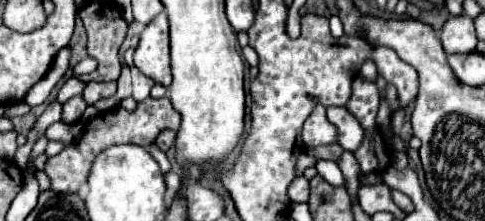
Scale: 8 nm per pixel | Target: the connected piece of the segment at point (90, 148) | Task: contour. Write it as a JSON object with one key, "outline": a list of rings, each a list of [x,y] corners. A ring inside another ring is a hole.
{"outline":[[[148,97],[146,101],[138,103],[134,111],[126,111],[126,109],[118,107],[114,111],[98,113],[96,117],[86,121],[84,133],[82,133],[82,137],[80,137],[80,141],[76,145],[66,147],[56,157],[48,157],[46,175],[50,177],[54,191],[58,191],[58,193],[76,193],[80,183],[86,183],[92,161],[106,147],[116,145],[116,143],[134,143],[134,145],[148,147],[148,145],[152,145],[156,141],[160,131],[164,131],[164,129],[178,131],[178,127],[180,127],[180,117],[178,117],[178,111],[172,107],[168,97],[162,97],[162,99]]]}

